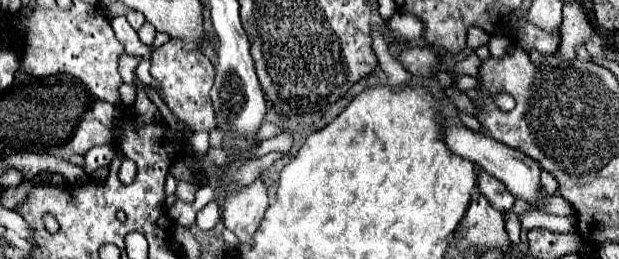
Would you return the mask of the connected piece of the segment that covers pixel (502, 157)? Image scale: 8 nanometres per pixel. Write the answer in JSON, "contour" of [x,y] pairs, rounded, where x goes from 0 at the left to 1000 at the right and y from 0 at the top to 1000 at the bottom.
{"contour":[[[743,483],[721,490],[717,498],[717,544],[737,598],[772,629],[785,668],[808,691],[834,768],[843,768],[843,776],[863,792],[869,815],[885,822],[885,830],[924,830],[924,792],[914,784],[905,745],[895,745],[895,753],[879,753],[876,745],[872,637],[869,637],[869,622],[856,614],[850,591],[843,591],[837,575],[827,575],[827,568],[817,568],[814,552],[795,537],[785,514],[766,514],[753,490],[743,490]]]}

